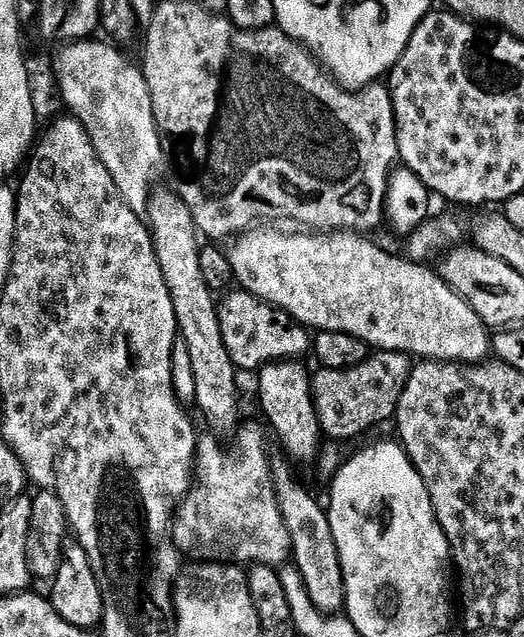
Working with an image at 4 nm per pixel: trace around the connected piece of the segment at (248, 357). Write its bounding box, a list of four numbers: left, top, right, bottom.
[217,288,311,372]

